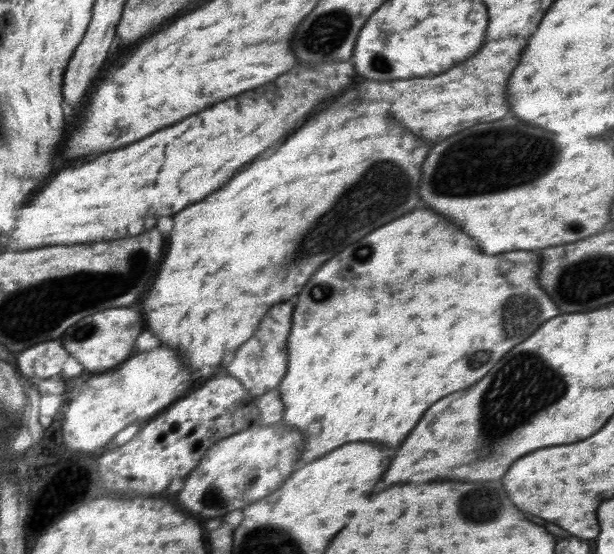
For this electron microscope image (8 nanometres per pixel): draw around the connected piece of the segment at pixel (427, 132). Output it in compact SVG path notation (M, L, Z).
M502 37L492 43L486 43L474 57L464 63L452 67L450 71L434 77L418 77L418 79L400 79L390 83L364 81L360 89L360 99L368 105L386 103L388 111L414 135L426 139L428 143L436 143L438 139L450 137L458 131L474 127L474 123L490 123L502 119L508 113L506 101L506 83L512 75L514 67L520 63L520 55L526 47L526 39L510 39Z

